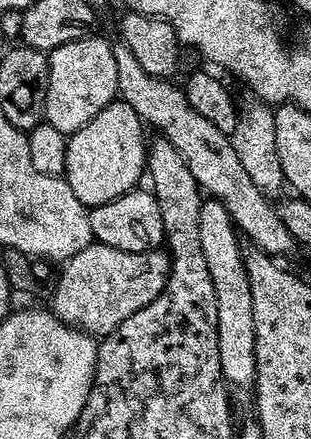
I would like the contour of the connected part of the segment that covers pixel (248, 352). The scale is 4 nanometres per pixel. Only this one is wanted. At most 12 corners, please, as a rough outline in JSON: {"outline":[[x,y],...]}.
{"outline":[[203,199],[200,246],[216,290],[222,379],[256,382],[252,286],[239,229]]}

